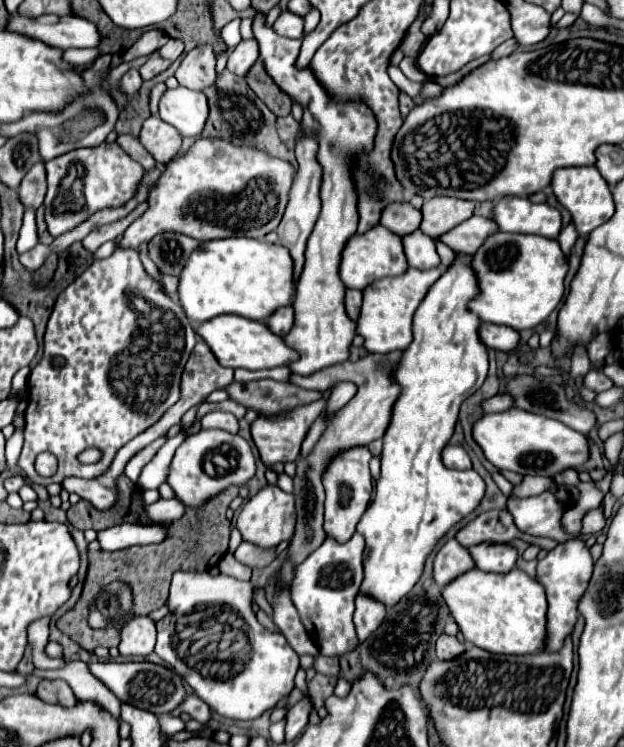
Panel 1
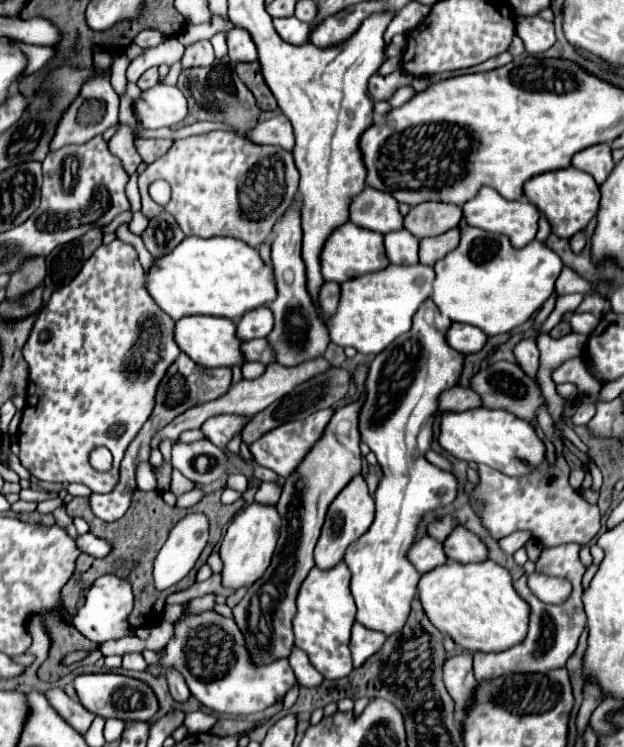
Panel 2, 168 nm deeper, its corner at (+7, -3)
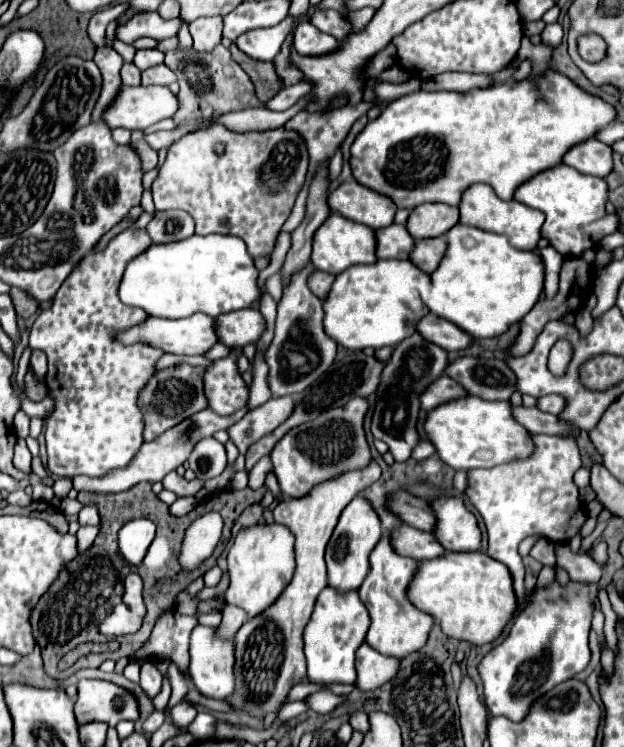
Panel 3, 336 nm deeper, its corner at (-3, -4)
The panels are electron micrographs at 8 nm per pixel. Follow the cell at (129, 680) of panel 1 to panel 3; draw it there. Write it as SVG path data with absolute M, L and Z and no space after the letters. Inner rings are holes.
M79 680L75 702L77 724L107 722L117 726L121 720L137 720L137 700L127 690L103 680Z

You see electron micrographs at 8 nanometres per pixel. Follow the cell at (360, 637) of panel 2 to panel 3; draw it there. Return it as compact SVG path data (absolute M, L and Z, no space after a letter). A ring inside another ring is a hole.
M363 644L357 650L357 688L363 692L371 692L373 688L381 688L387 680L399 672L399 660L383 656L375 652L371 646Z

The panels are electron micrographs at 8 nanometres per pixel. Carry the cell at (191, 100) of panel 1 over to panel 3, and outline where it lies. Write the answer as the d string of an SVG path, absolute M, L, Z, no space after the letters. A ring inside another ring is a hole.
M121 86L115 102L101 114L107 128L145 130L177 112L177 96L165 86Z

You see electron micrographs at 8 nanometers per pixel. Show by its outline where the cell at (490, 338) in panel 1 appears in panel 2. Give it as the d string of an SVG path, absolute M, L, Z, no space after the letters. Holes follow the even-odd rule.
M453 323L451 329L447 331L447 341L453 349L469 355L485 347L487 335L483 331L477 331L477 327L469 327L465 323Z

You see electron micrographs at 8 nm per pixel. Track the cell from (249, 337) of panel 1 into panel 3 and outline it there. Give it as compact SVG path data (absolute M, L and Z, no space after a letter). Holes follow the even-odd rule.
M193 314L189 318L181 318L181 320L163 320L163 318L151 318L139 326L131 326L131 330L123 330L123 332L117 332L115 338L121 342L121 344L147 344L147 346L153 346L153 348L159 348L163 352L169 352L169 354L187 354L187 356L201 356L205 354L215 342L217 342L217 336L215 336L215 320L207 314Z

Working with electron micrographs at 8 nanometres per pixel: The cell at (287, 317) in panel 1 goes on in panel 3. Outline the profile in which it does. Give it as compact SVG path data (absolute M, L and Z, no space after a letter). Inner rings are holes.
M255 308L227 312L227 316L215 318L215 328L219 328L219 342L229 348L243 348L249 342L257 342L265 324L263 316Z

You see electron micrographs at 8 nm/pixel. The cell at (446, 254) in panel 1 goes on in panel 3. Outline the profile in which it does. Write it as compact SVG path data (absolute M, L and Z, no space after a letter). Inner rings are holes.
M455 224L445 234L447 240L447 252L443 260L439 262L439 268L431 272L431 286L423 294L423 304L437 316L453 322L463 332L467 332L473 338L491 338L503 334L511 324L517 324L539 300L543 292L543 262L537 254L511 248L509 240L503 234L485 232L473 226Z

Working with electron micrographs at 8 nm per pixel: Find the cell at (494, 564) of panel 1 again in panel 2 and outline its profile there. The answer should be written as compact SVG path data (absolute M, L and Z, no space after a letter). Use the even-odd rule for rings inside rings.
M457 527L449 537L447 541L443 543L445 545L445 553L451 561L457 561L457 563L483 563L487 561L487 545L475 535L471 533L469 529L465 527Z

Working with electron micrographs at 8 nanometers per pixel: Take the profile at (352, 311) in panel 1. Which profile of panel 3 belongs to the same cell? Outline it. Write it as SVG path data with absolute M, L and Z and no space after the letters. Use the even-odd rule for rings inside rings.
M313 270L311 276L307 278L307 284L309 284L311 292L315 292L315 296L325 300L327 292L329 292L329 288L333 284L333 276L327 274L327 272L321 272L321 270Z

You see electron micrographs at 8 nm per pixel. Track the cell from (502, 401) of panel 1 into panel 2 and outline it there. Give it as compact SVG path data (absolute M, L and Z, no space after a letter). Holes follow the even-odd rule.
M453 387L445 391L439 399L441 411L467 411L467 409L477 409L481 405L483 405L481 397L473 389L463 389L463 387Z

